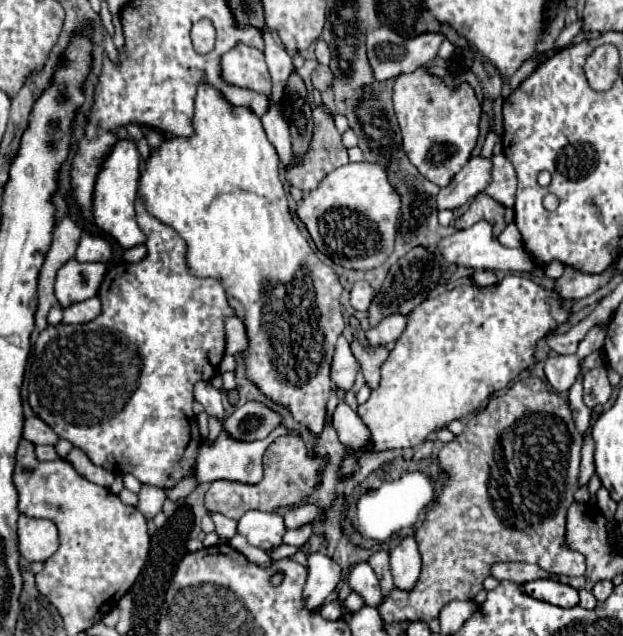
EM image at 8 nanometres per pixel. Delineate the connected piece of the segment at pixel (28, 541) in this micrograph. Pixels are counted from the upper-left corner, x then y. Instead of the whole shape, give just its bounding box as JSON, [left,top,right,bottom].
[19,516,59,562]

